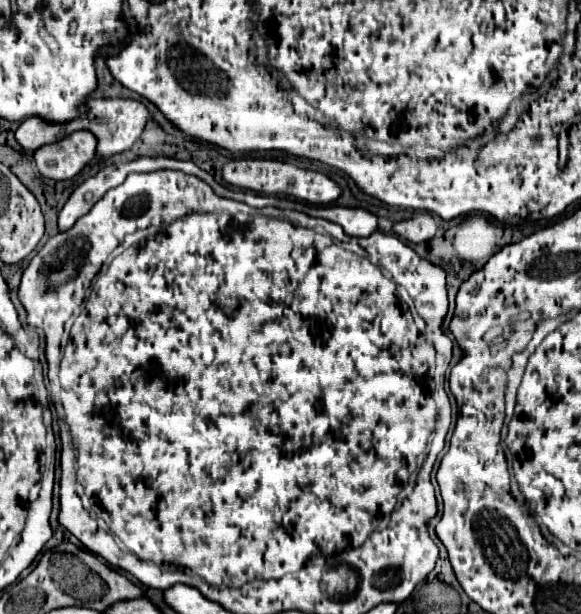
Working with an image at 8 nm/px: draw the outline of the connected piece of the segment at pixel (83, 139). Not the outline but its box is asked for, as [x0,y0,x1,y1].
[34,130,96,180]

